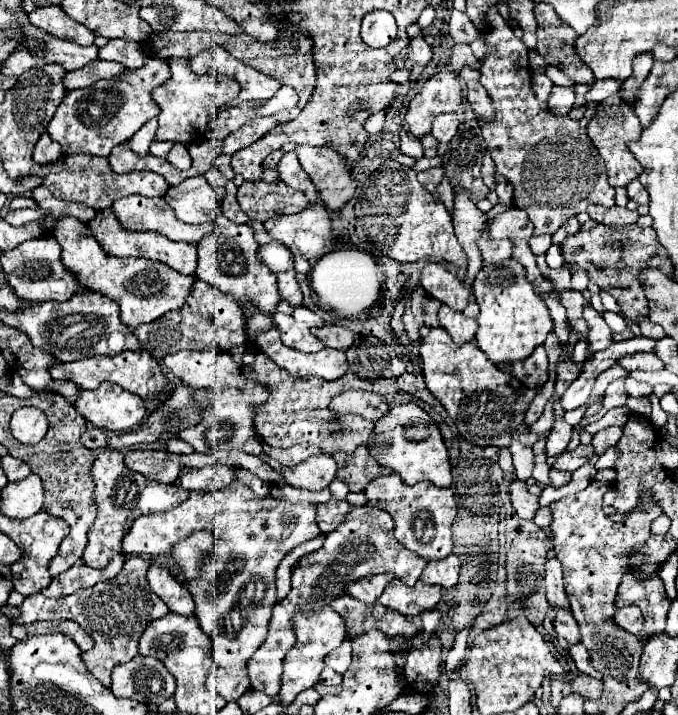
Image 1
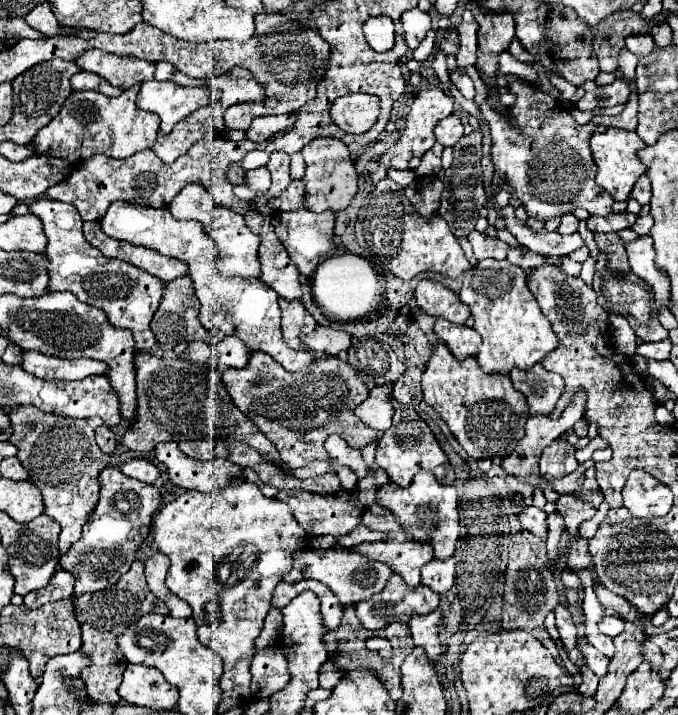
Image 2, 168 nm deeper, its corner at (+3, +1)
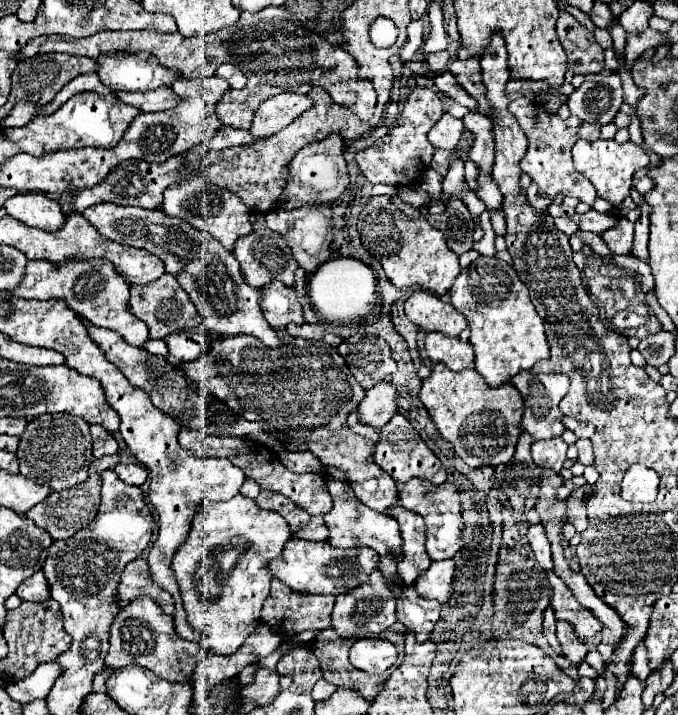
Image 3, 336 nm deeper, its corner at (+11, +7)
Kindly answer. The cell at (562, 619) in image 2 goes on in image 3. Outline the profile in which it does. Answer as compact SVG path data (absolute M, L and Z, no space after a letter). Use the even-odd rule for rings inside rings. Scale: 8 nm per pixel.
M557 622L557 638L561 642L561 648L563 648L563 656L571 662L571 664L579 664L581 658L579 656L585 656L587 654L587 646L577 640L577 636L573 634L571 626L565 624L565 622Z

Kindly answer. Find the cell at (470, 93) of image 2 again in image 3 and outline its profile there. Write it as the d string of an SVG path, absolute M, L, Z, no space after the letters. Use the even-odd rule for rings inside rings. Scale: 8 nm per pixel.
M441 50L441 52L425 54L425 64L427 64L429 70L433 70L433 72L441 72L441 70L445 70L445 66L447 66L449 60L451 60L451 52L449 52L449 50Z

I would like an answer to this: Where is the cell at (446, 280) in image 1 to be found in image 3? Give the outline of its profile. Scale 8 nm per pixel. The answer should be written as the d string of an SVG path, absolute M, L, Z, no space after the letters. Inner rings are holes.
M415 290L405 300L405 316L423 332L441 332L445 336L459 336L467 328L467 320L443 298L431 296L425 290Z

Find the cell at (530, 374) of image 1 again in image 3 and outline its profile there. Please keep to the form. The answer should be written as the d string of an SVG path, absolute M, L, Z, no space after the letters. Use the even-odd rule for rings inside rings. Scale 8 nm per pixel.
M521 372L521 376L513 378L511 384L523 394L525 400L525 416L521 428L533 436L533 440L549 440L555 436L561 436L565 432L565 426L561 422L563 414L559 410L559 402L565 396L569 388L569 378L563 374L543 374L533 376L531 372Z

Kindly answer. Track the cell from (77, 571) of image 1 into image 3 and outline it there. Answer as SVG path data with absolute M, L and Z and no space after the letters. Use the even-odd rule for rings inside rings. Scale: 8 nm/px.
M39 570L31 578L21 582L21 586L17 588L17 596L21 600L31 600L31 602L47 600L49 598L49 588L47 588L47 580L45 580L43 572Z

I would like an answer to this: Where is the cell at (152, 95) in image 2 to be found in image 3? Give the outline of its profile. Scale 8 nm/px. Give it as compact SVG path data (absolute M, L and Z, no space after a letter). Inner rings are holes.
M157 88L147 92L117 92L115 96L121 102L139 108L141 112L161 112L177 104L177 96L173 96L171 88Z

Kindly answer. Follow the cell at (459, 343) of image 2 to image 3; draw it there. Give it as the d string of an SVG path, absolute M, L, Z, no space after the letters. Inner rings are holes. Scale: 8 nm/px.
M427 334L425 340L427 356L433 364L441 362L453 372L473 368L475 366L475 354L469 342L461 342L459 338L447 338L437 334Z

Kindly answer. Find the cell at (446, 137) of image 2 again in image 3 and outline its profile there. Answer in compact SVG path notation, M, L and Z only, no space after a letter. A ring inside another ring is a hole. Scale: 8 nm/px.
M445 112L443 118L429 130L429 142L435 148L455 150L455 146L459 144L461 134L463 134L463 122Z

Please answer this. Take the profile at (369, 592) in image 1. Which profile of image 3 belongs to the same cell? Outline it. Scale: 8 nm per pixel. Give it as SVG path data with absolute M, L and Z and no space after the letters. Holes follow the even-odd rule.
M289 538L283 554L267 564L273 578L281 580L293 592L301 594L345 594L349 588L357 588L361 580L377 568L377 552L371 548L333 548L327 542L309 542L301 538Z

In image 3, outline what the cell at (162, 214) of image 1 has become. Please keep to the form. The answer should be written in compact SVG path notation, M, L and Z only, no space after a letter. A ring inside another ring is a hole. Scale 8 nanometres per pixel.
M97 204L93 208L87 208L83 216L105 238L115 240L119 244L133 246L133 248L145 248L147 252L153 252L155 256L159 256L165 262L165 272L177 278L181 288L197 304L205 320L205 326L211 332L215 332L215 336L251 334L271 348L279 348L283 344L277 332L261 316L261 308L259 308L261 292L245 284L235 256L229 250L221 248L221 244L207 232L193 228L185 220L179 220L179 218L171 220L171 216L165 216L161 210L145 210L145 208L131 208L131 206L123 208L115 204Z

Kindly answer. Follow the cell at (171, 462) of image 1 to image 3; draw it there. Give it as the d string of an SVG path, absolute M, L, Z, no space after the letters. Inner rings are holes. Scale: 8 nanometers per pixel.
M117 464L115 472L125 484L133 484L133 486L141 486L149 476L147 468L139 466L139 464Z

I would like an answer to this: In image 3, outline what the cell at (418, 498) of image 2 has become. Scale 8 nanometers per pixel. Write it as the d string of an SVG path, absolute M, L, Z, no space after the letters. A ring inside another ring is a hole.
M413 478L403 484L401 490L401 506L423 516L427 524L427 554L431 560L449 560L463 548L463 508L459 500L459 488L451 482L443 482L441 486L429 484L429 480Z

